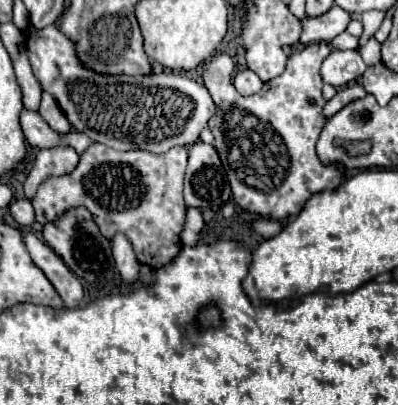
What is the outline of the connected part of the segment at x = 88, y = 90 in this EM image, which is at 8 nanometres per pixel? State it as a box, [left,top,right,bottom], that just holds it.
[27,25,215,153]

